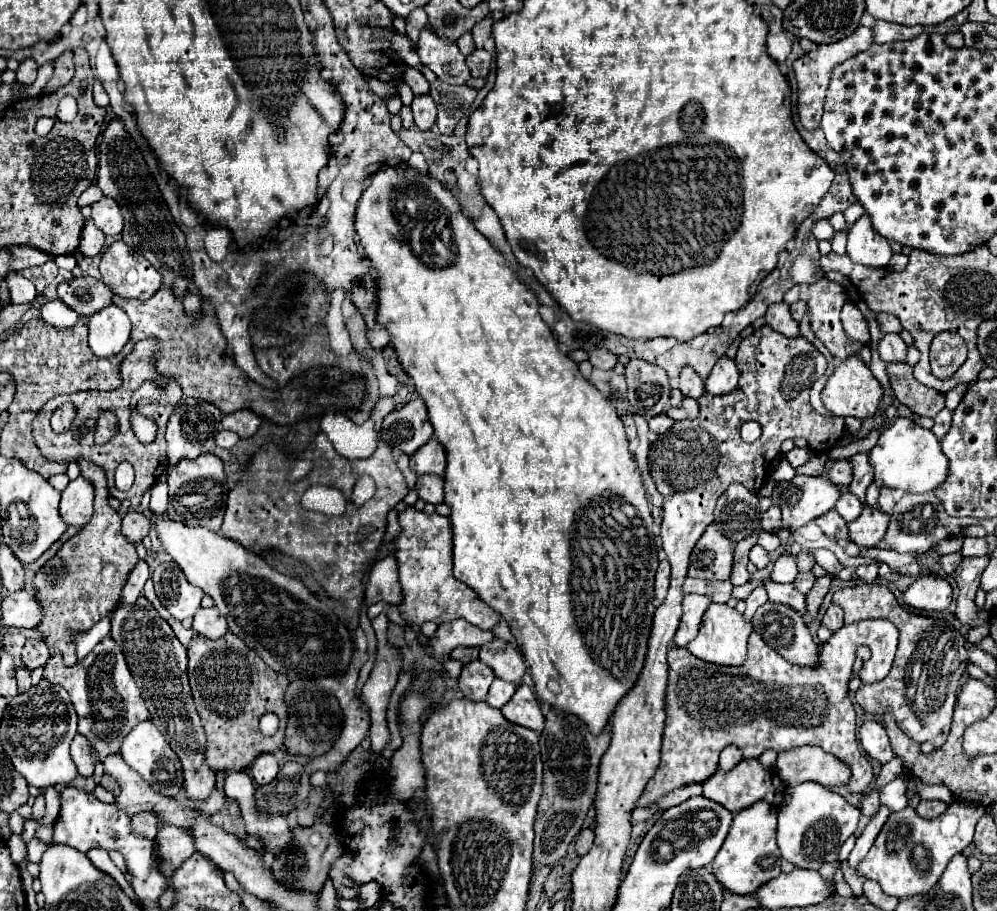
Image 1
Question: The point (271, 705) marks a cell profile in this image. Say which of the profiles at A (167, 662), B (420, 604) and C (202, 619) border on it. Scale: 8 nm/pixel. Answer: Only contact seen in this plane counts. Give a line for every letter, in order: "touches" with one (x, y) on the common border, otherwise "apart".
A: touches (198, 714)
B: apart
C: touches (210, 638)

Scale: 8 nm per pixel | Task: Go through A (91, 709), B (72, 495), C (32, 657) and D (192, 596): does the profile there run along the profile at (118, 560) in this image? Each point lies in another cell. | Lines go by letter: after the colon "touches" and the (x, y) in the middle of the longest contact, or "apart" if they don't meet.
A: touches (63, 659)
B: touches (92, 513)
C: touches (47, 644)
D: apart

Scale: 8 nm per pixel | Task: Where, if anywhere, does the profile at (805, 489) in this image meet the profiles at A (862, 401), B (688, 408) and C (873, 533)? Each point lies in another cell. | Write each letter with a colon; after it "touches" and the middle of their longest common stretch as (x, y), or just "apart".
A: apart
B: apart
C: apart

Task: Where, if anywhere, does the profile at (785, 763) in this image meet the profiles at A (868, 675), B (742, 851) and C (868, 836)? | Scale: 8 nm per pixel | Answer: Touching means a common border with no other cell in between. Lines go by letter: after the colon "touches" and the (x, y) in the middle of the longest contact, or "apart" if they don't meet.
A: touches (825, 752)
B: apart
C: apart

